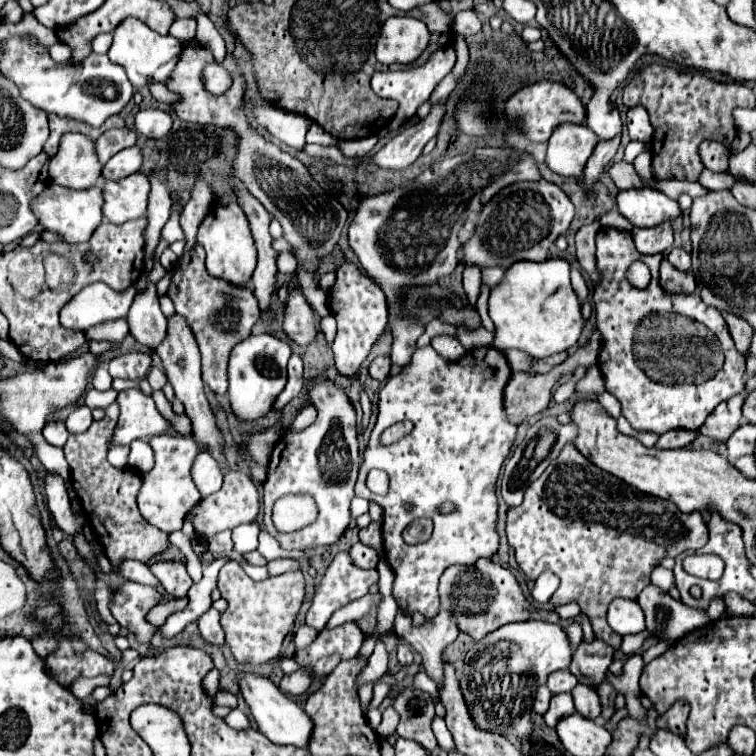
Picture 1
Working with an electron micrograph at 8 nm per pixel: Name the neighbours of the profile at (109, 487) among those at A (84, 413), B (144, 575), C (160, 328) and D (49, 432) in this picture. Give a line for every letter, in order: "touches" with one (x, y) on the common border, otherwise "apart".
A: touches (83, 431)
B: touches (130, 559)
C: apart
D: touches (66, 441)

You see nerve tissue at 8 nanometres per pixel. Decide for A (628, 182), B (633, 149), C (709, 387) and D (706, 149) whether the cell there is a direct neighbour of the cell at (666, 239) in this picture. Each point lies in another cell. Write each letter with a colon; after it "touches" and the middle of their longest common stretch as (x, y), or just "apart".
A: apart
B: apart
C: touches (640, 251)
D: apart

